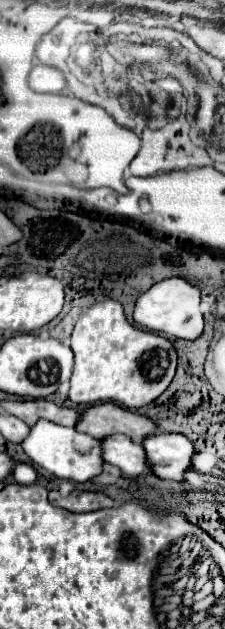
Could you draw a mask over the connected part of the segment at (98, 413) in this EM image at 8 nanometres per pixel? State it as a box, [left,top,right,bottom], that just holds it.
[76,403,156,441]

